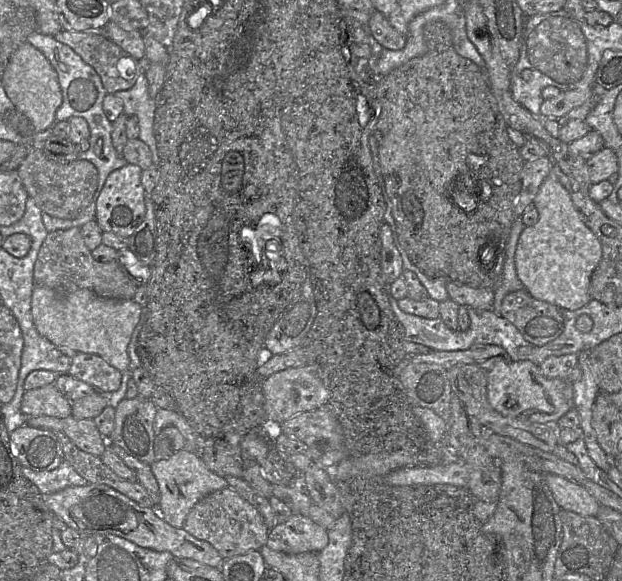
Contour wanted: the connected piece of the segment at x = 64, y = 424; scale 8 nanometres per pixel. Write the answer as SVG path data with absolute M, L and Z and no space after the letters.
M40 415L29 416L26 425L64 433L80 450L98 457L102 456L108 442L108 438L101 435L93 419L78 419L73 415L67 418Z

